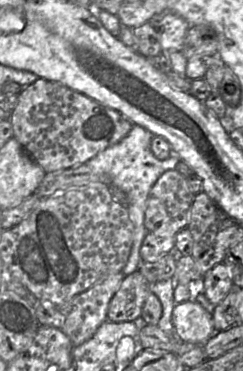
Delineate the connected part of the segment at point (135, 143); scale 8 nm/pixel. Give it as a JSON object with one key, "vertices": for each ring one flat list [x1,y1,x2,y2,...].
{"vertices":[[133,125,126,137,120,142,99,152,93,158,83,163,96,175,107,176,110,186,122,190,127,199,126,208,133,225,133,244,129,259,122,270,126,276,137,271,141,264,140,248,149,232,144,226,144,216,149,192,158,178,167,170,174,170,181,159,172,154,165,160,157,159,151,151,151,141,154,135,139,125]]}

